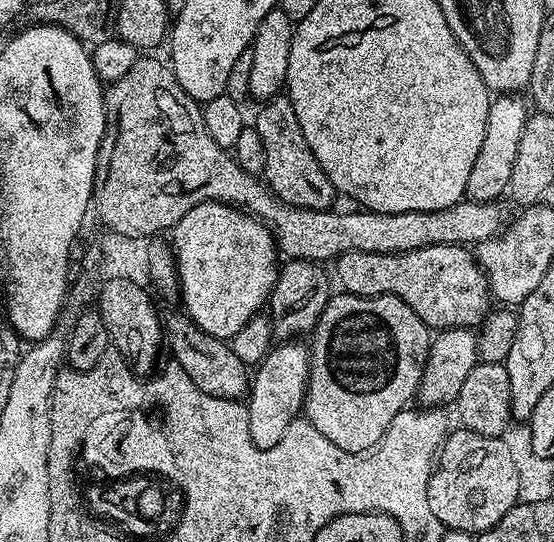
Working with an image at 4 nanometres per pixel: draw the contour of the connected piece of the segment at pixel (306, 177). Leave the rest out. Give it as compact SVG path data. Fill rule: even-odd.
M281 94L263 101L259 108L254 126L262 138L262 150L266 154L266 166L262 173L264 183L283 204L310 210L331 209L332 199L337 199L338 193L330 178L326 178L318 166L318 158L314 158L314 150L310 150L306 137L302 135L302 126L298 126L294 106L287 95Z

